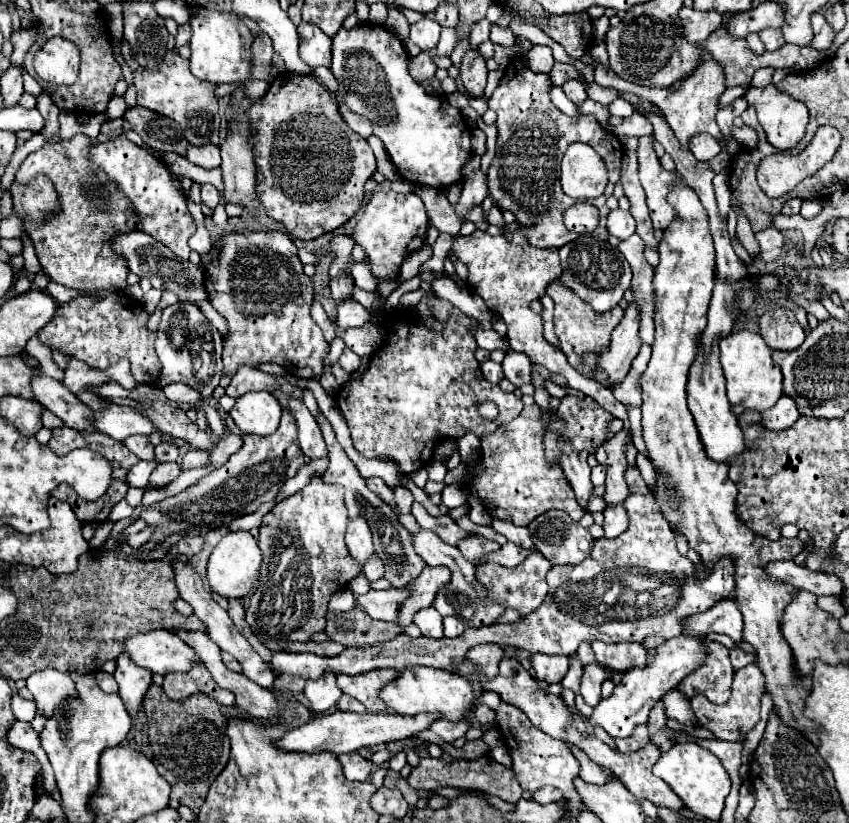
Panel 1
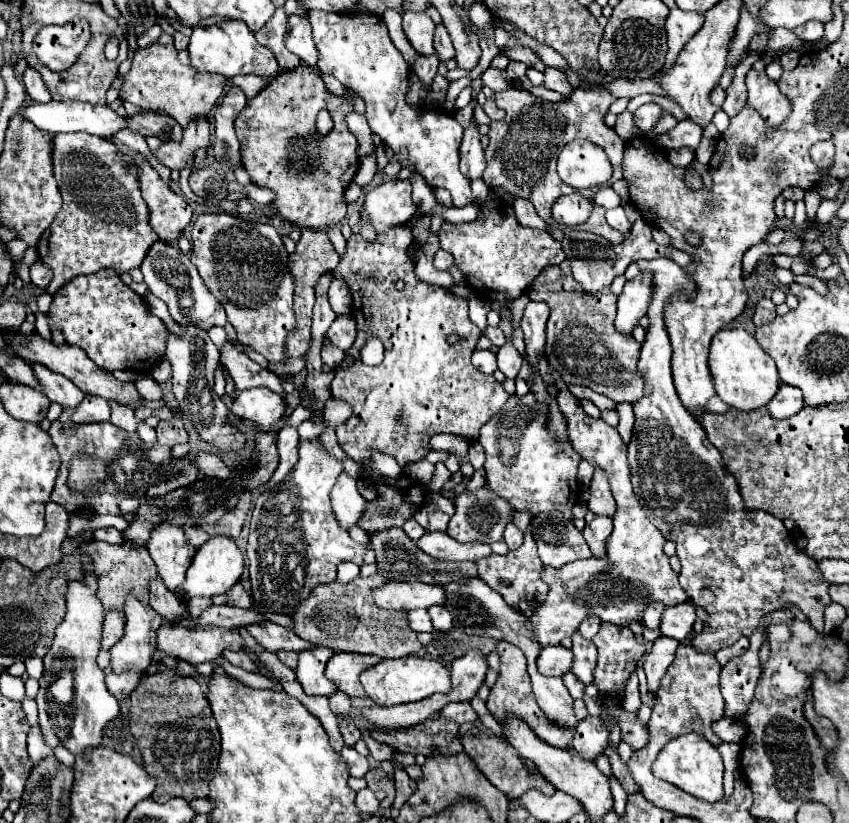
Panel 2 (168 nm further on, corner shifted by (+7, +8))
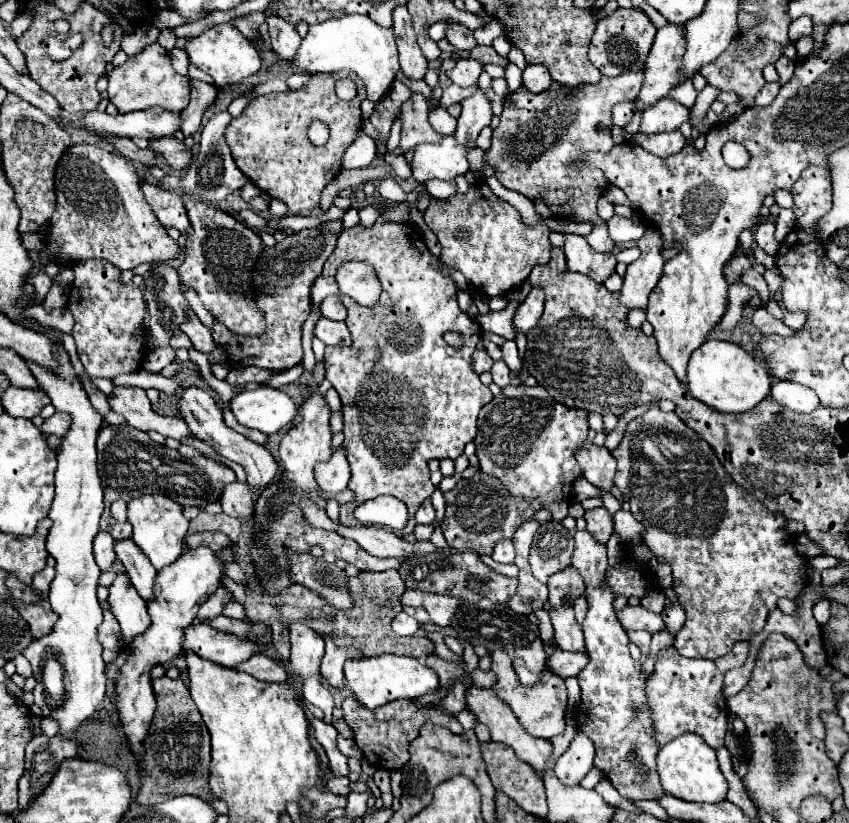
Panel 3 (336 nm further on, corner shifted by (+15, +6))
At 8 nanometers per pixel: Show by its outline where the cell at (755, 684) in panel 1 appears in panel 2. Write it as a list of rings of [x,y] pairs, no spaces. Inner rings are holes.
[[[778,609],[764,617],[758,631],[750,637],[750,647],[744,655],[734,657],[720,672],[720,689],[726,703],[724,717],[740,717],[748,711],[748,703],[754,697],[754,687],[760,679],[760,661],[758,661],[758,649],[762,645],[762,631],[770,623],[788,623],[794,615],[786,609]]]

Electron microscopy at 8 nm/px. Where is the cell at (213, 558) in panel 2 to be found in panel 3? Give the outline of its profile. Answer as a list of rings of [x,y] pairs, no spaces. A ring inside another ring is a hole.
[[[198,547],[198,549],[188,549],[172,565],[160,569],[154,585],[156,597],[148,601],[148,613],[152,623],[140,637],[136,637],[136,641],[132,641],[132,645],[126,645],[128,659],[120,667],[120,681],[116,681],[114,697],[116,697],[116,711],[122,729],[126,733],[132,753],[138,759],[138,765],[140,765],[140,753],[144,753],[142,743],[156,711],[156,697],[152,689],[150,669],[154,665],[164,665],[182,653],[184,629],[196,621],[198,605],[204,603],[220,585],[220,577],[222,577],[220,563],[222,561],[212,553],[212,549]]]

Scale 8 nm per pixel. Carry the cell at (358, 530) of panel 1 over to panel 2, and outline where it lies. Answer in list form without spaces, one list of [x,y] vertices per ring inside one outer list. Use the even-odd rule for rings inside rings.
[[[342,473],[336,481],[336,485],[332,487],[332,495],[334,495],[332,509],[336,513],[340,527],[344,527],[344,529],[354,527],[358,523],[358,515],[368,505],[368,501],[358,493],[356,481],[352,477],[348,477],[346,473]]]

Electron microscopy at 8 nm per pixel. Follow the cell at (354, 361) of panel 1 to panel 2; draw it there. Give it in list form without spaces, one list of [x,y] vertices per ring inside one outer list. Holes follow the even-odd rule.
[[[352,315],[336,317],[336,321],[328,329],[328,337],[336,347],[340,347],[342,351],[348,351],[356,339],[356,323]]]

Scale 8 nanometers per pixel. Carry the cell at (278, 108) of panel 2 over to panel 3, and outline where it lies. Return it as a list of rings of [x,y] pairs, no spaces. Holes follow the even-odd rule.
[[[340,71],[340,73],[316,73],[312,75],[310,83],[298,91],[288,91],[288,93],[270,93],[270,95],[260,95],[254,97],[248,107],[242,111],[240,117],[232,119],[230,125],[224,131],[224,139],[228,143],[228,147],[232,149],[232,159],[236,161],[236,165],[240,167],[240,171],[244,171],[244,175],[256,183],[262,191],[266,191],[270,197],[276,197],[280,201],[284,201],[288,205],[288,211],[294,215],[300,215],[304,211],[316,209],[320,205],[320,193],[322,189],[334,179],[334,175],[340,171],[340,161],[344,151],[352,145],[352,141],[356,139],[360,127],[362,127],[362,111],[360,111],[360,103],[366,99],[366,89],[364,89],[364,81],[356,81],[358,85],[358,95],[354,97],[352,103],[340,101],[334,93],[334,85],[340,79],[350,77],[352,79],[354,73],[348,71]],[[320,119],[322,123],[328,125],[330,129],[330,139],[326,145],[322,147],[314,147],[306,135],[308,125]]]

